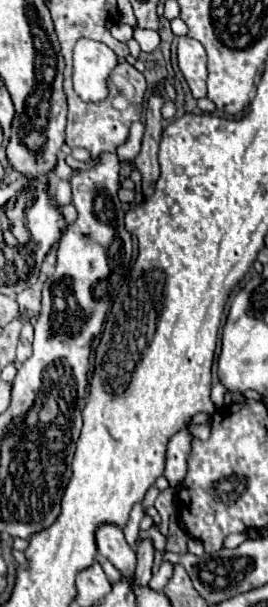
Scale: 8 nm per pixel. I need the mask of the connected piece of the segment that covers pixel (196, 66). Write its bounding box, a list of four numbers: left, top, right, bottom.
[177,37,207,99]

